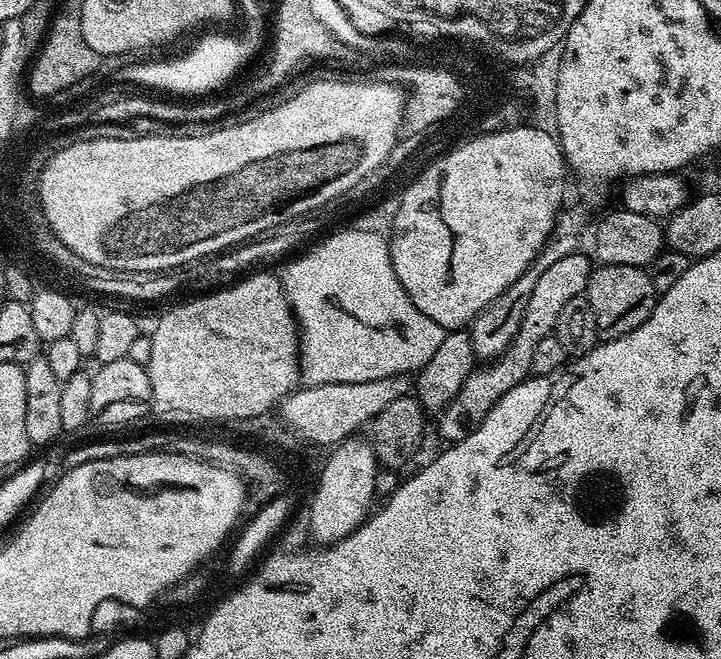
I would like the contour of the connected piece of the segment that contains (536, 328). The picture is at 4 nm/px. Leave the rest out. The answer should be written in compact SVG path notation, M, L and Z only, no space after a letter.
M577 250L567 254L542 274L535 283L534 290L531 291L525 313L522 314L521 326L519 326L517 336L513 338L512 344L487 365L489 368L480 366L473 370L462 382L458 394L454 395L453 400L435 417L441 441L455 442L469 436L486 418L486 414L495 406L498 398L502 398L502 394L514 390L514 386L518 386L532 375L530 357L533 356L538 342L542 342L542 338L555 333L558 314L562 311L562 306L566 306L566 302L570 302L570 298L585 295L588 280L594 271L594 264L591 259L588 261L582 252Z

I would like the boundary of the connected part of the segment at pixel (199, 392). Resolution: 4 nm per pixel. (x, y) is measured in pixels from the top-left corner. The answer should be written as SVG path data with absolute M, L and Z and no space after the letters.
M260 272L257 276L248 276L237 282L233 288L224 288L221 292L212 292L209 296L200 296L197 300L188 300L177 308L172 308L150 332L150 362L146 365L152 391L152 412L181 412L184 416L193 416L196 420L229 420L235 422L251 415L271 413L280 401L288 396L301 383L300 378L300 334L296 326L296 317L284 297L284 285L279 275L271 276Z

